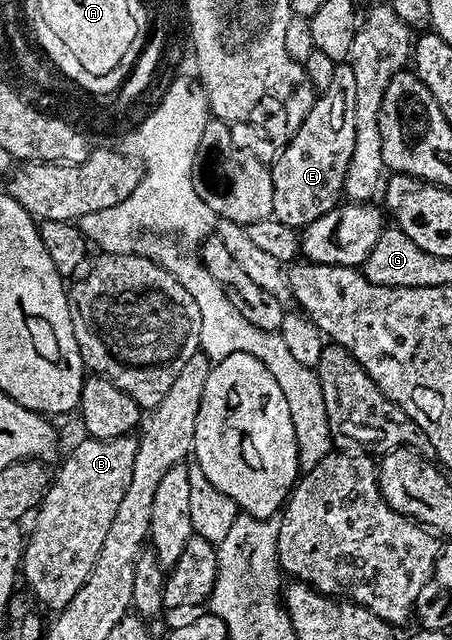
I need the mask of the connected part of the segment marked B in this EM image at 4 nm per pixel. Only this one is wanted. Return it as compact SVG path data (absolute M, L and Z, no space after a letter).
M134 435L118 436L112 440L83 441L68 454L54 473L43 501L34 513L35 525L25 540L21 567L21 580L29 589L31 596L47 608L61 610L85 586L85 578L89 578L89 570L97 562L101 554L101 546L105 543L105 533L113 523L113 514L117 514L117 506L121 506L121 498L125 498L125 490L129 486L129 478L133 476L133 458L137 458L138 439Z

